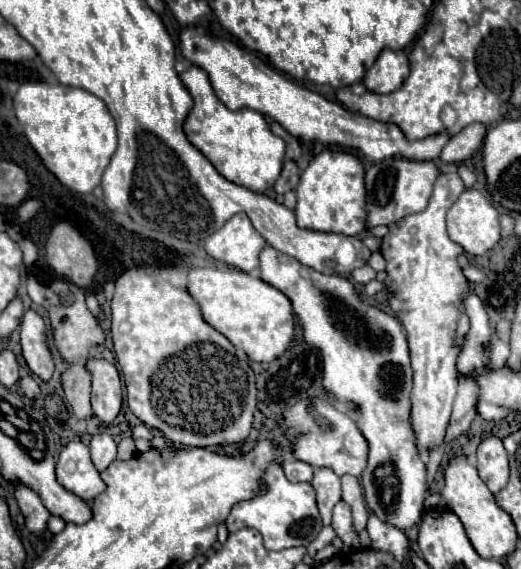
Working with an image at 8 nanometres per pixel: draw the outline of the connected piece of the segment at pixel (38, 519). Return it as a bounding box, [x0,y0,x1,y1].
[16,483,50,535]

